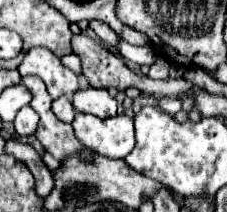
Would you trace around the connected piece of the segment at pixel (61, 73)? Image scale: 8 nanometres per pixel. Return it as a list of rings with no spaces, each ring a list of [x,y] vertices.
[[[47,48],[29,50],[17,70],[21,76],[39,76],[45,82],[51,98],[71,98],[79,90],[79,76],[65,68]]]

